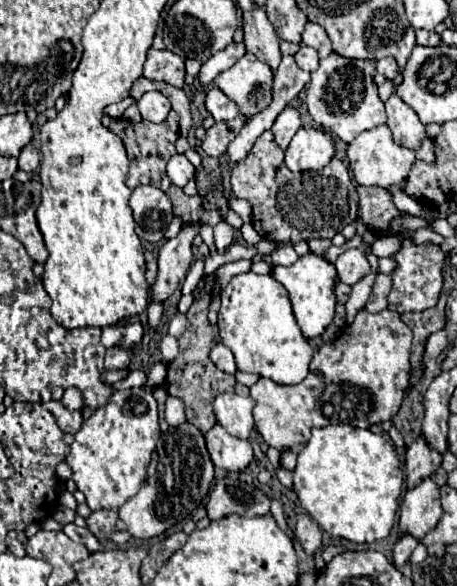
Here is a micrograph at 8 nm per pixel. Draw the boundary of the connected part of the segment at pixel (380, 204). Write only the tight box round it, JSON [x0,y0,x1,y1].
[357,186,401,234]

